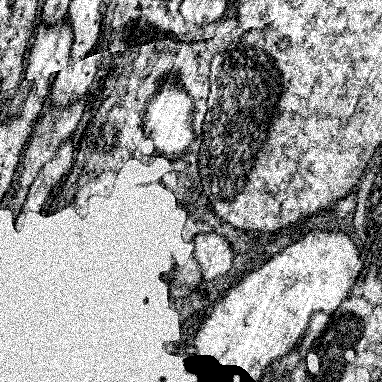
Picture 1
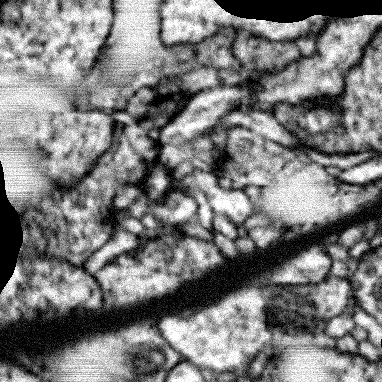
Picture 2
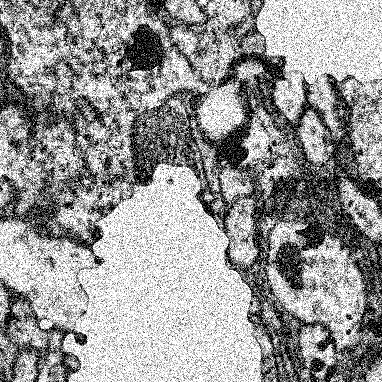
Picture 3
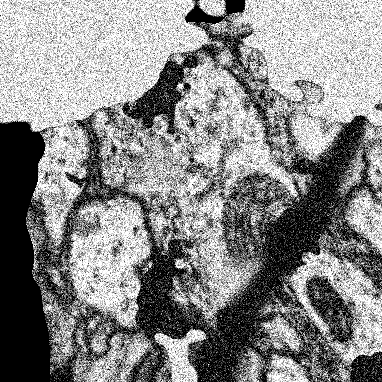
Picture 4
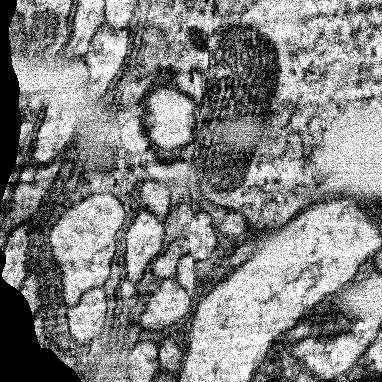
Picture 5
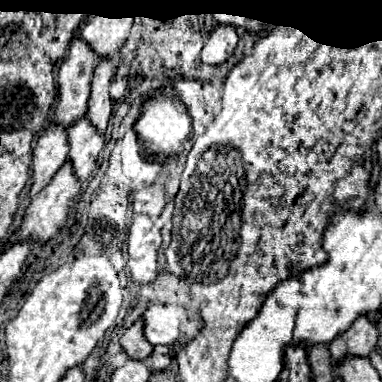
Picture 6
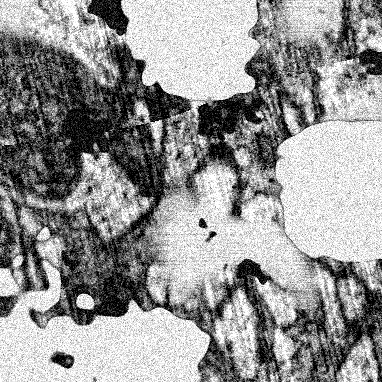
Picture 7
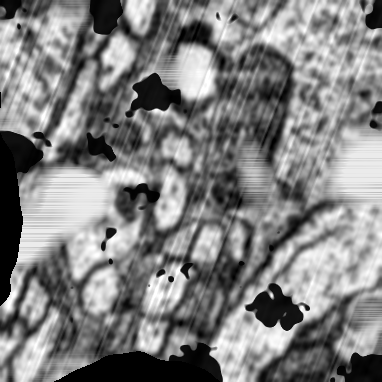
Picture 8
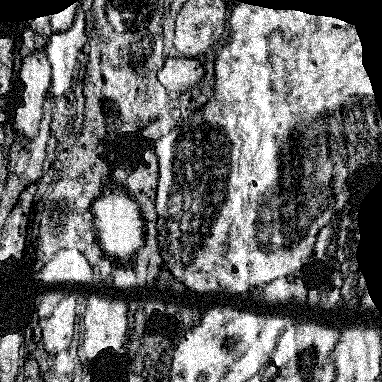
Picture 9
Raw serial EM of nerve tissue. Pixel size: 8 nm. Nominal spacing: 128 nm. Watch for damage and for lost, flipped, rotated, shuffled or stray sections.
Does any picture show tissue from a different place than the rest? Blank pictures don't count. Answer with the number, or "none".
2

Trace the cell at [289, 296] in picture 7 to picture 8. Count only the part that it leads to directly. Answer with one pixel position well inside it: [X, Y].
[99, 291]

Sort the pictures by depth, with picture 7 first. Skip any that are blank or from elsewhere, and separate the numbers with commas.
7, 9, 1, 5, 8, 3, 6, 4

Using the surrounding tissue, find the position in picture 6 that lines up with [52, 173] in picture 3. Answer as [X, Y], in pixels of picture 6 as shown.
[334, 199]

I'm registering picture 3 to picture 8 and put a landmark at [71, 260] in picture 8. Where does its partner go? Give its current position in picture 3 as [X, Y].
[339, 312]

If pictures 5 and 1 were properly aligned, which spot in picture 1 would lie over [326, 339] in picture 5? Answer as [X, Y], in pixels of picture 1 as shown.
[328, 357]

